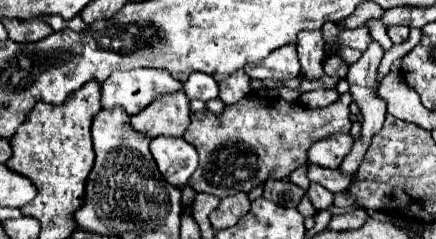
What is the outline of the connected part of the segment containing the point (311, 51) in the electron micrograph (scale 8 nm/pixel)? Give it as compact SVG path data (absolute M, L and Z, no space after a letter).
M301 31L297 39L299 61L303 69L303 77L309 81L317 81L325 77L323 61L325 61L325 47L321 31Z

